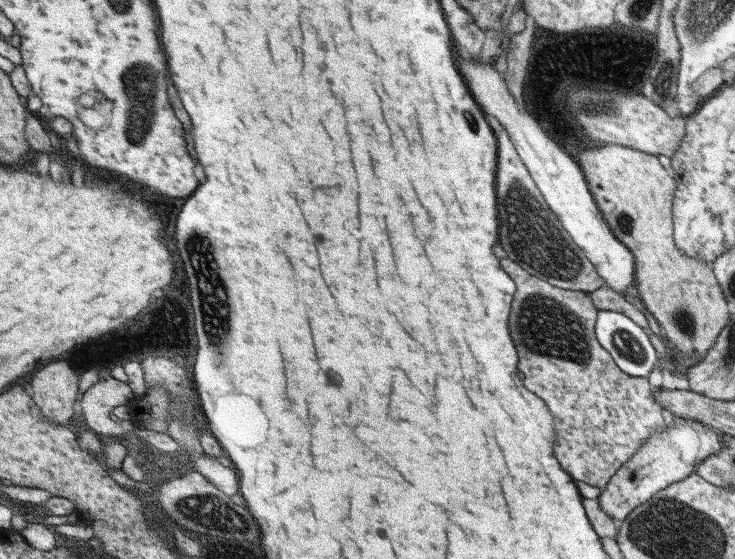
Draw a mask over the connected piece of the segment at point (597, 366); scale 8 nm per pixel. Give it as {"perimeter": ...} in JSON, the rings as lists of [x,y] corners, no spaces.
{"perimeter":[[[501,258],[501,268],[505,268],[504,271],[509,272],[513,280],[517,280],[517,296],[513,296],[513,316],[509,316],[509,328],[513,328],[513,344],[517,344],[517,356],[521,356],[525,388],[529,388],[529,392],[537,392],[537,396],[541,396],[541,400],[549,404],[549,412],[557,416],[557,430],[561,430],[557,434],[565,438],[563,442],[569,442],[569,446],[561,444],[561,454],[557,454],[561,456],[561,468],[565,468],[565,472],[569,472],[573,480],[581,480],[601,489],[620,470],[621,465],[636,454],[637,447],[641,447],[641,443],[648,440],[652,432],[665,428],[661,406],[653,400],[647,378],[621,373],[612,356],[607,354],[597,340],[595,326],[598,310],[591,301],[590,293],[557,288],[528,273],[516,261],[508,258]]]}

